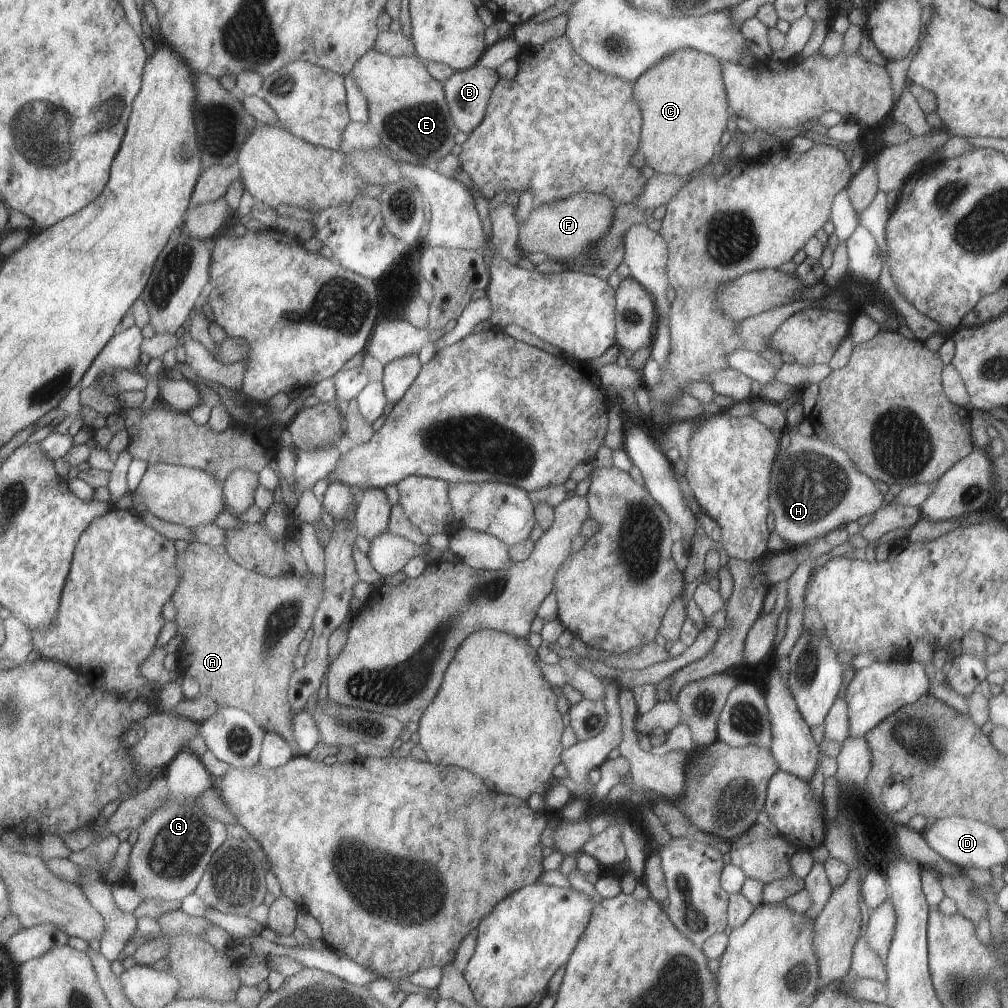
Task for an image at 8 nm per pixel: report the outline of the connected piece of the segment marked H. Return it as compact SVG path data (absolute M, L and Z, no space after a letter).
M799 426L790 427L790 446L786 450L781 449L772 464L770 473L770 508L774 514L775 526L772 532L776 532L785 542L792 542L793 548L802 544L814 543L818 538L827 536L830 530L844 527L851 521L858 520L864 515L875 513L884 504L883 495L871 478L858 470L858 466L850 460L850 456L824 440L820 440L816 434L812 436L802 435L797 432Z

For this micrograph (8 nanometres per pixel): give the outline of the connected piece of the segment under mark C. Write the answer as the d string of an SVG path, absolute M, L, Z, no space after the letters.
M680 48L641 74L633 92L643 118L639 151L650 168L659 173L689 176L712 160L729 119L718 59L696 49Z

